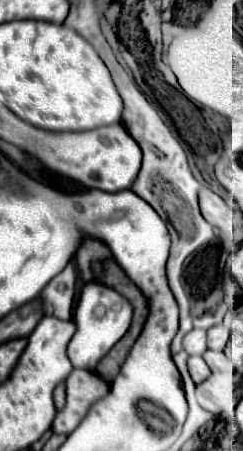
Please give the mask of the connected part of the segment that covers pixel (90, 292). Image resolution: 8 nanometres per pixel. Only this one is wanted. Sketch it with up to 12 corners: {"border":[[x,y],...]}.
{"border":[[82,288],[68,356],[92,370],[130,328],[132,306],[112,288]]}

